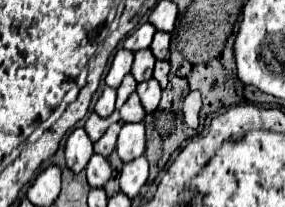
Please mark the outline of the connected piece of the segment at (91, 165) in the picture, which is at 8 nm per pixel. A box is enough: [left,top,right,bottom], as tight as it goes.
[86,154,112,188]

